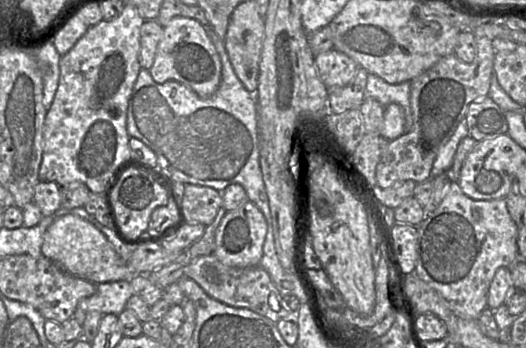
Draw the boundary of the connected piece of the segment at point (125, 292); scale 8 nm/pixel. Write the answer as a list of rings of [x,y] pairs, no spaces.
[[[129,281],[99,283],[95,293],[79,303],[75,320],[82,325],[86,314],[92,311],[118,315],[126,309],[126,303],[133,295]]]

